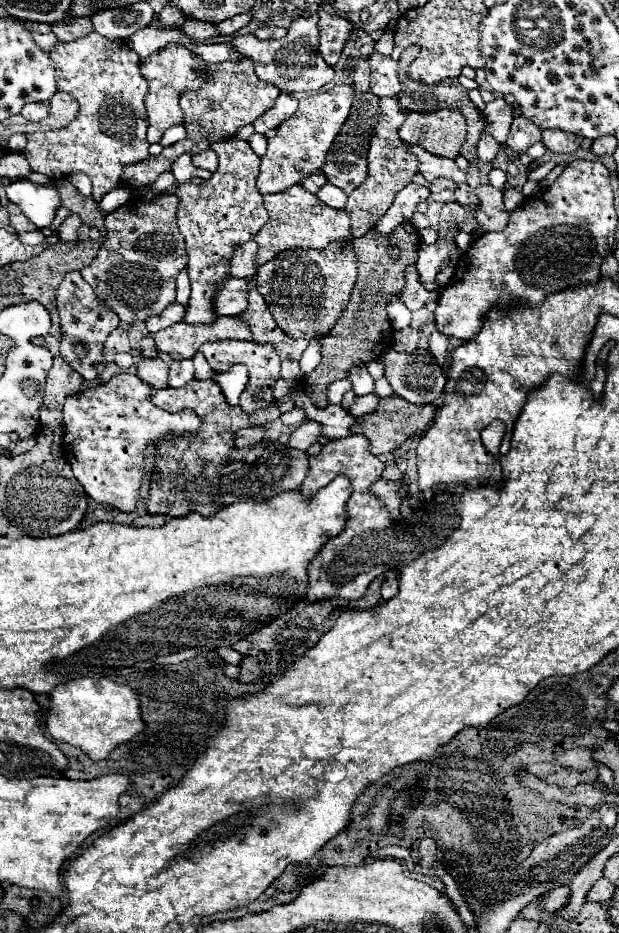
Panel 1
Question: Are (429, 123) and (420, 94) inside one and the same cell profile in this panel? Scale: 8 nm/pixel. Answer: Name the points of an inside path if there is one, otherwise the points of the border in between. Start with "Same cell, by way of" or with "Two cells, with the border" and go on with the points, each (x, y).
Two cells, with the border (408, 112), (429, 113), (436, 112), (441, 108), (459, 109), (466, 119), (467, 129), (466, 140), (460, 149), (460, 155)

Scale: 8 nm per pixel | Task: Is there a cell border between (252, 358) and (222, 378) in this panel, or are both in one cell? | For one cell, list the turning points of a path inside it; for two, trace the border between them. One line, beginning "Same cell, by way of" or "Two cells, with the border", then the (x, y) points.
Two cells, with the border (216, 373), (224, 372), (235, 364), (242, 364), (244, 367), (247, 367), (249, 383), (245, 386), (245, 391), (241, 394), (238, 405)

